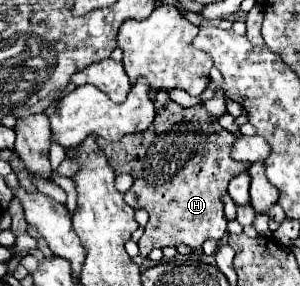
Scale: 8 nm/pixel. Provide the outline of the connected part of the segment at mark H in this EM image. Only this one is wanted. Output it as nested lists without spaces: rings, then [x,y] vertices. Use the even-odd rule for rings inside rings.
[[[162,89],[156,93],[154,105],[156,117],[146,131],[124,135],[120,143],[98,137],[98,145],[106,147],[102,147],[102,151],[114,173],[130,173],[134,177],[130,205],[134,209],[144,209],[150,215],[138,243],[142,257],[156,247],[162,249],[184,243],[192,249],[200,249],[206,239],[220,241],[226,233],[222,197],[228,193],[230,179],[250,169],[250,163],[232,159],[230,151],[236,135],[220,127],[220,117],[210,115],[204,109],[204,103],[186,109],[170,99],[168,89]]]

